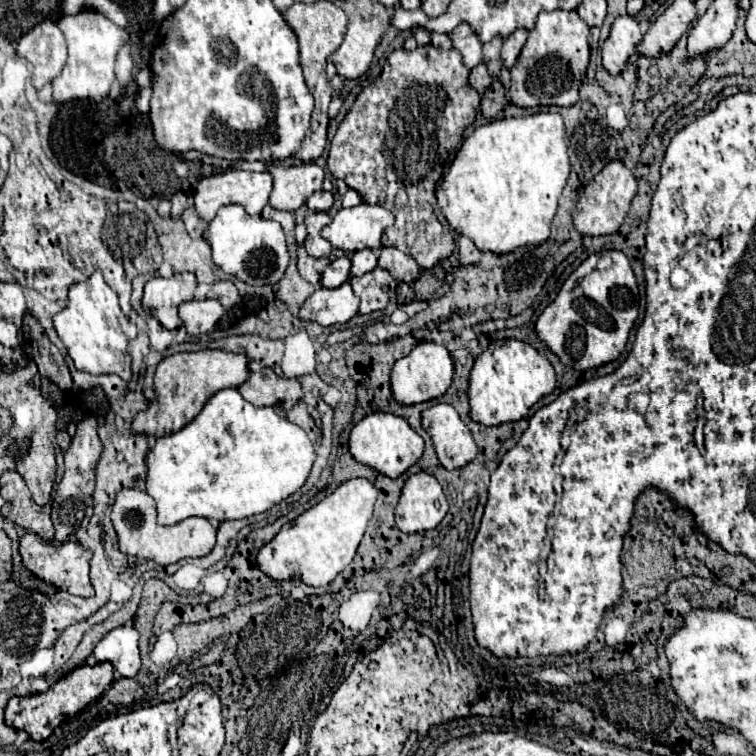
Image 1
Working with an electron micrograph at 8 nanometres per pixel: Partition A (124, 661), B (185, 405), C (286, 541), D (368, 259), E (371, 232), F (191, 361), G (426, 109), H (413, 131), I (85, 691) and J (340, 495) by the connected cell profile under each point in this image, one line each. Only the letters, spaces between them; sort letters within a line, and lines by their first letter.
A
B F
C J
D
E
G H
I

